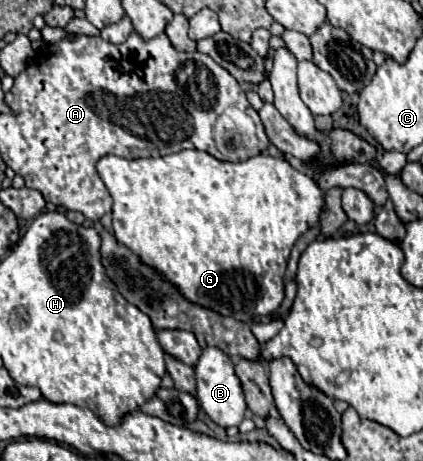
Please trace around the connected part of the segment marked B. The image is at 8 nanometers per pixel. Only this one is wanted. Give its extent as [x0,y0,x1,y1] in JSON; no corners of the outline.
[195,348,247,428]

